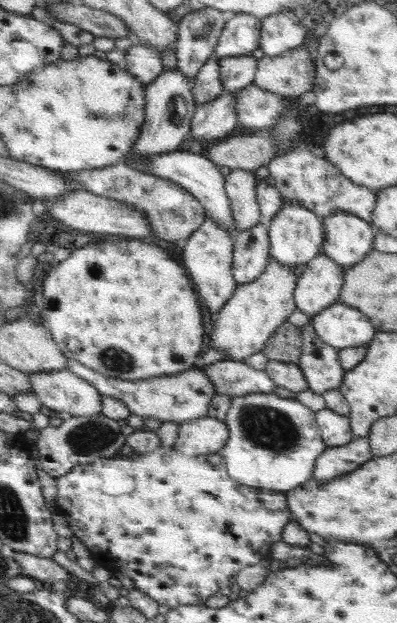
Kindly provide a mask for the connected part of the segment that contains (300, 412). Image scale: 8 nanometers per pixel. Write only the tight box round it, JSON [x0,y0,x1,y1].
[218,393,328,493]

